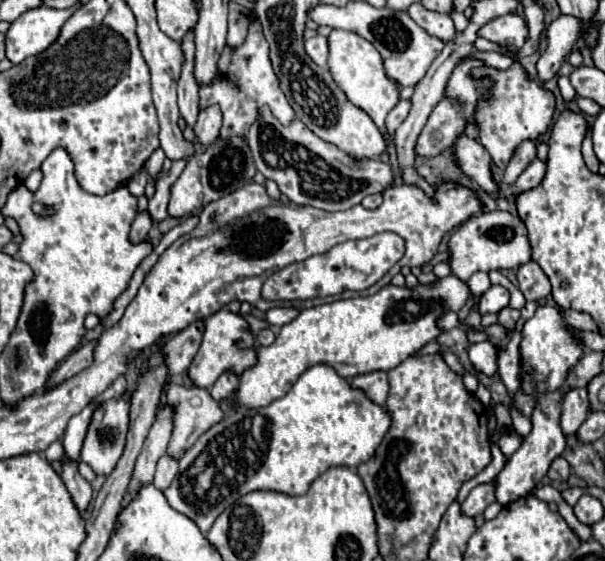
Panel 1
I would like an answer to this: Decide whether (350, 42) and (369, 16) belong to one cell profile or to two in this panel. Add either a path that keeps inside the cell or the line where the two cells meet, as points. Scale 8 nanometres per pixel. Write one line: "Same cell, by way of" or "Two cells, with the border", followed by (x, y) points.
Two cells, with the border (333, 28), (356, 33), (372, 43), (384, 60), (384, 67), (388, 77), (394, 79), (401, 88)

